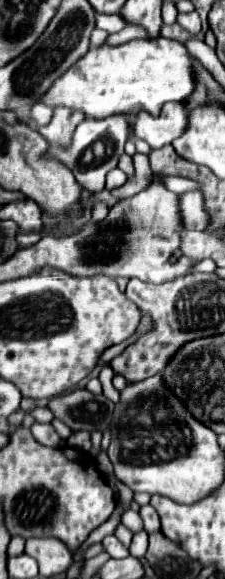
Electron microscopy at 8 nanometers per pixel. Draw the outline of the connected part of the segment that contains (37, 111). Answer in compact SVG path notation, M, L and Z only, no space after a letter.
M37 102L31 108L31 122L35 122L35 126L45 126L53 116L53 110L47 110L47 106L43 106L41 102Z

